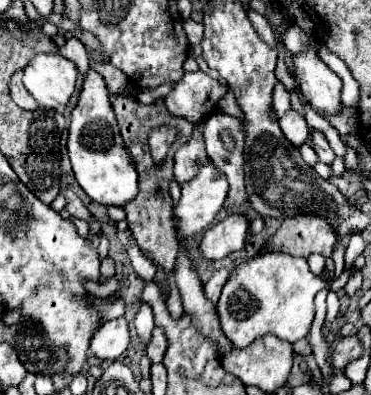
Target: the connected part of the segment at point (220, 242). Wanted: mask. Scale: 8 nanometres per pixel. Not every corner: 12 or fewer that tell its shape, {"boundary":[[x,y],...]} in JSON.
{"boundary":[[228,215],[206,229],[200,253],[224,259],[246,247],[250,219]]}

